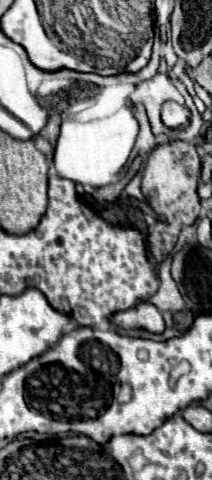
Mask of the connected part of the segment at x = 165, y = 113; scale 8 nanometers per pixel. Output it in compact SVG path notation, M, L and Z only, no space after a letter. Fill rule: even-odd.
M165 102L163 104L163 110L161 110L161 120L167 128L171 130L183 130L189 126L191 122L191 112L189 108L177 104L177 102Z

